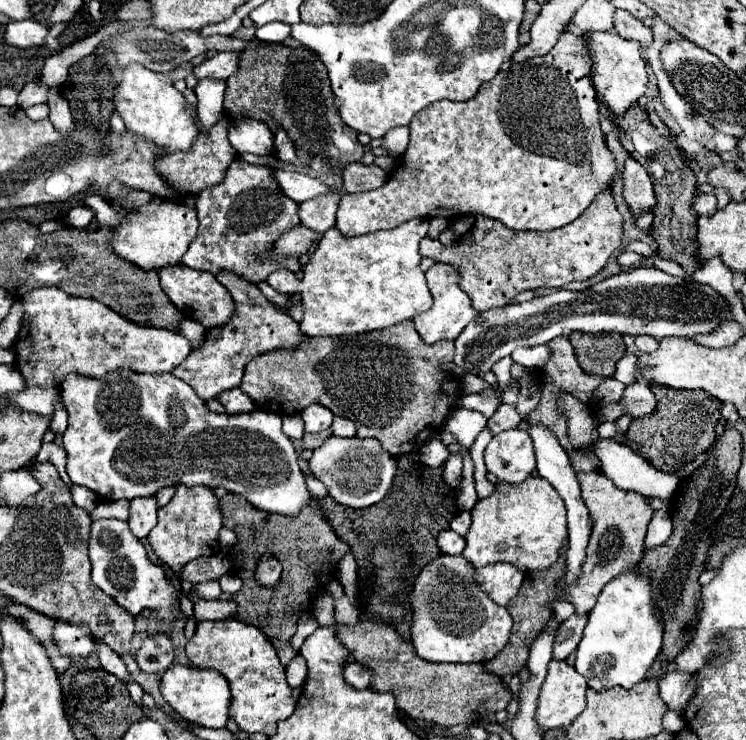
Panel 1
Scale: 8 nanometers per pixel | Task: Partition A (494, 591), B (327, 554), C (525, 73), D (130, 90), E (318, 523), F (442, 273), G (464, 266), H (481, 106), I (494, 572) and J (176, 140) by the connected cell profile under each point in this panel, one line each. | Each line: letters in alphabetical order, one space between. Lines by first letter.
A I
B E
C H
D J
F
G

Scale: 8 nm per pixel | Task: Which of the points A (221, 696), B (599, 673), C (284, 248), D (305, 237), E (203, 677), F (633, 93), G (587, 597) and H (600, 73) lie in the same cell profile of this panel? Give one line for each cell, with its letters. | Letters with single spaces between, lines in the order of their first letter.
A E
B
C D
F H
G

